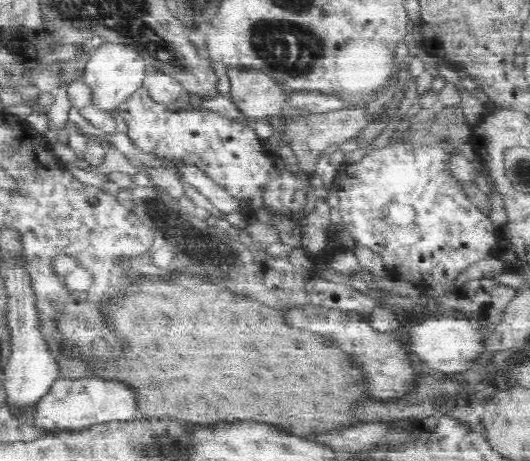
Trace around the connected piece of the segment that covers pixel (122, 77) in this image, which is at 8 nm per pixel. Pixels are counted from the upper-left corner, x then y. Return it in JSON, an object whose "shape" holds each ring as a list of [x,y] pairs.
{"shape":[[[99,45],[85,63],[82,80],[90,89],[91,105],[113,118],[120,105],[129,100],[145,77],[146,62],[134,47],[125,45]]]}

